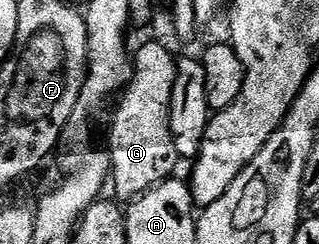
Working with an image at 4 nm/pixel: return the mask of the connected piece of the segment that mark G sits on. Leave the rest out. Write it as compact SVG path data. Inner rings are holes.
M144 43L137 51L135 48L132 78L112 119L110 183L113 188L116 186L121 200L139 199L175 172L172 170L178 164L178 156L174 149L174 137L170 133L170 101L174 93L176 61L177 56L171 55L160 43Z

